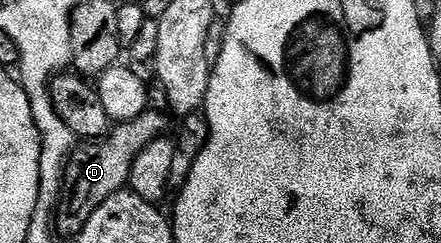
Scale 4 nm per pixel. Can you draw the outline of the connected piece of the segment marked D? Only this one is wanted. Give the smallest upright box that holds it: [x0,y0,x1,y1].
[59,109,170,224]

